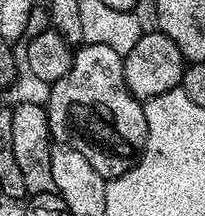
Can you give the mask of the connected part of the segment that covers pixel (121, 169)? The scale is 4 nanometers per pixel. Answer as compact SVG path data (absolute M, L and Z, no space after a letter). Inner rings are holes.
M110 46L77 47L69 72L52 84L46 107L53 141L82 154L102 177L126 174L144 153L148 133L144 104L130 94L124 77L124 57Z

